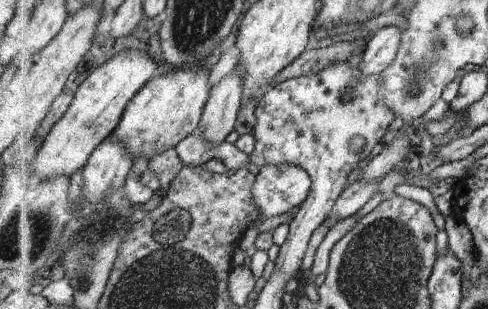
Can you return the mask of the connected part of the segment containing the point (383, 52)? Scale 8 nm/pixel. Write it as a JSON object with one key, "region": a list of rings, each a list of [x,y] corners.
{"region":[[[383,26],[374,33],[359,67],[365,75],[382,74],[396,63],[401,47],[402,30],[395,26]]]}

